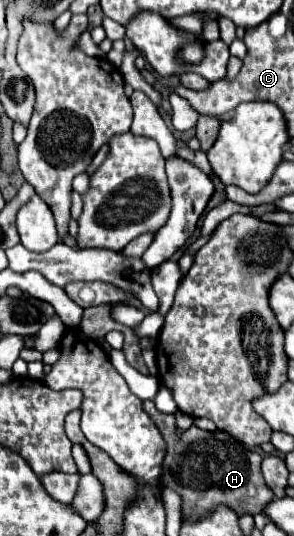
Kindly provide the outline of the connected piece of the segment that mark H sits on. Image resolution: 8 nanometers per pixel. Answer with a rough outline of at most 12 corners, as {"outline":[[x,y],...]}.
{"outline":[[153,419],[183,517],[255,515],[275,495],[261,455],[221,431]]}

